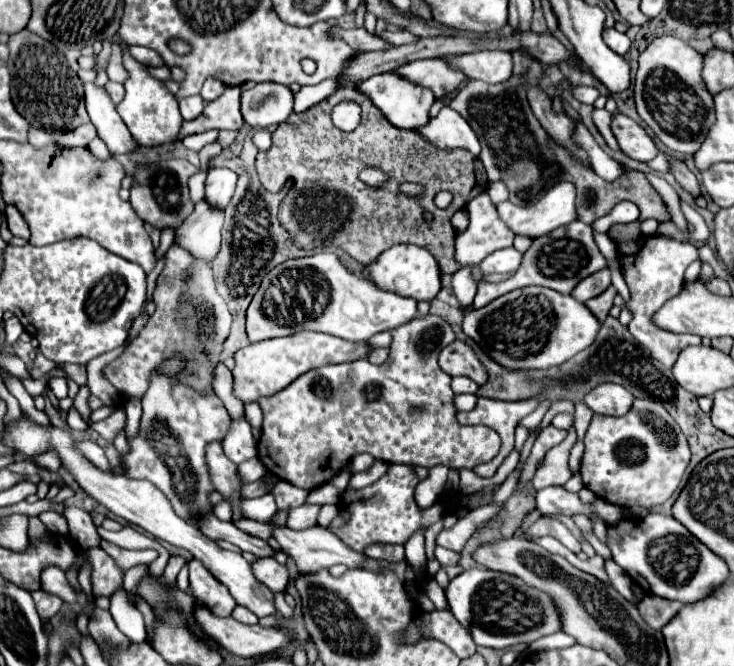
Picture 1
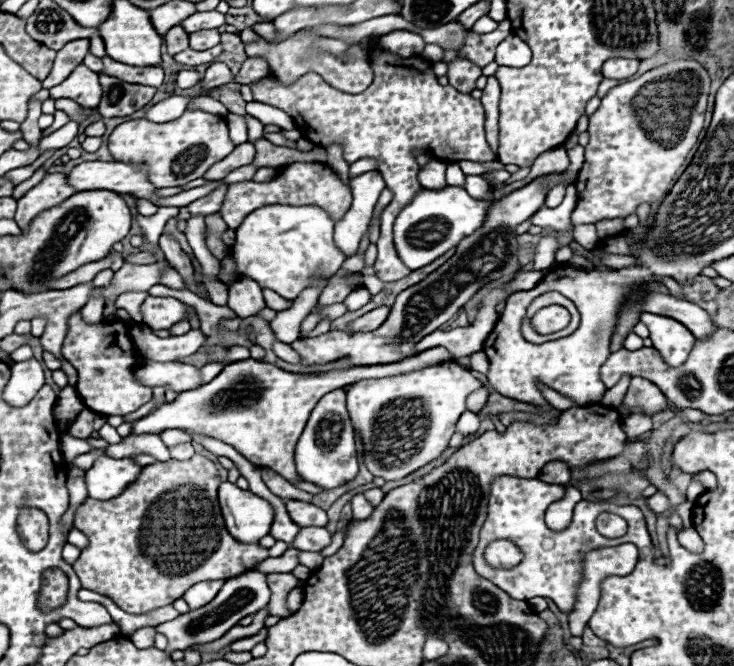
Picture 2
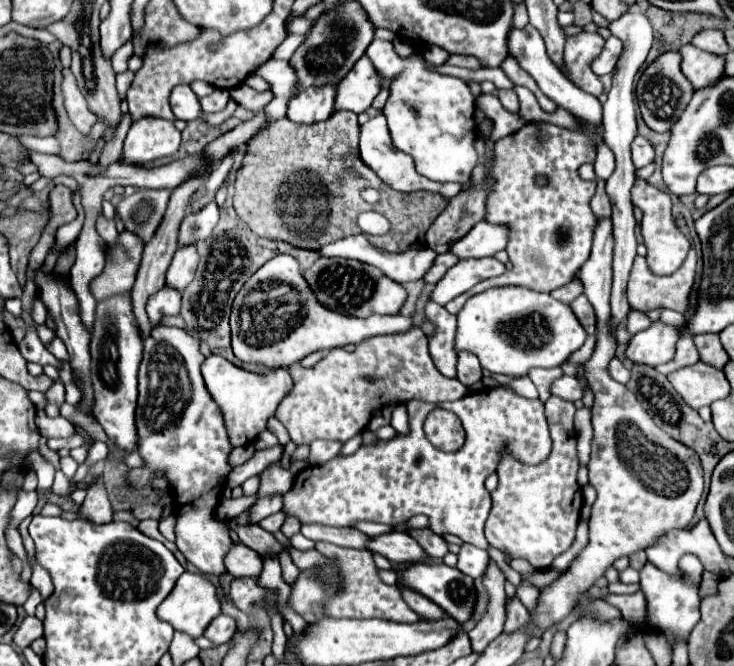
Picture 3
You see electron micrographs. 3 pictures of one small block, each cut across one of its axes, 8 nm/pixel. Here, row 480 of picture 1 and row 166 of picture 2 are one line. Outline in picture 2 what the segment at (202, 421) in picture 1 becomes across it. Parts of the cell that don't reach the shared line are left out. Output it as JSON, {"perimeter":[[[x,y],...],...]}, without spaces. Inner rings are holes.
{"perimeter":[[[196,110],[184,112],[180,118],[164,124],[154,124],[146,118],[124,122],[110,134],[108,148],[114,160],[146,162],[150,166],[148,180],[156,188],[170,188],[184,186],[190,180],[202,178],[212,164],[220,162],[220,158],[228,156],[234,150],[234,144],[230,142],[228,126],[222,116]]]}

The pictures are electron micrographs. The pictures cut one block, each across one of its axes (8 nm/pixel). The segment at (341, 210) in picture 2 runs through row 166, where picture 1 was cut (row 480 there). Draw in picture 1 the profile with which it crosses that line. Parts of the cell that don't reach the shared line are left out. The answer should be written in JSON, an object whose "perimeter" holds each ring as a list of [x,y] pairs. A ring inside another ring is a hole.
{"perimeter":[[[416,316],[412,322],[392,330],[392,346],[388,362],[374,366],[368,360],[356,360],[348,364],[328,364],[318,370],[310,370],[286,386],[280,394],[260,398],[264,414],[262,436],[258,442],[258,458],[268,472],[280,480],[290,482],[306,492],[330,482],[354,454],[372,454],[388,464],[412,464],[432,468],[444,464],[448,468],[476,468],[490,462],[500,448],[500,436],[488,426],[462,426],[456,420],[454,392],[450,388],[450,376],[438,366],[438,354],[444,346],[454,342],[454,330],[440,316]]]}

